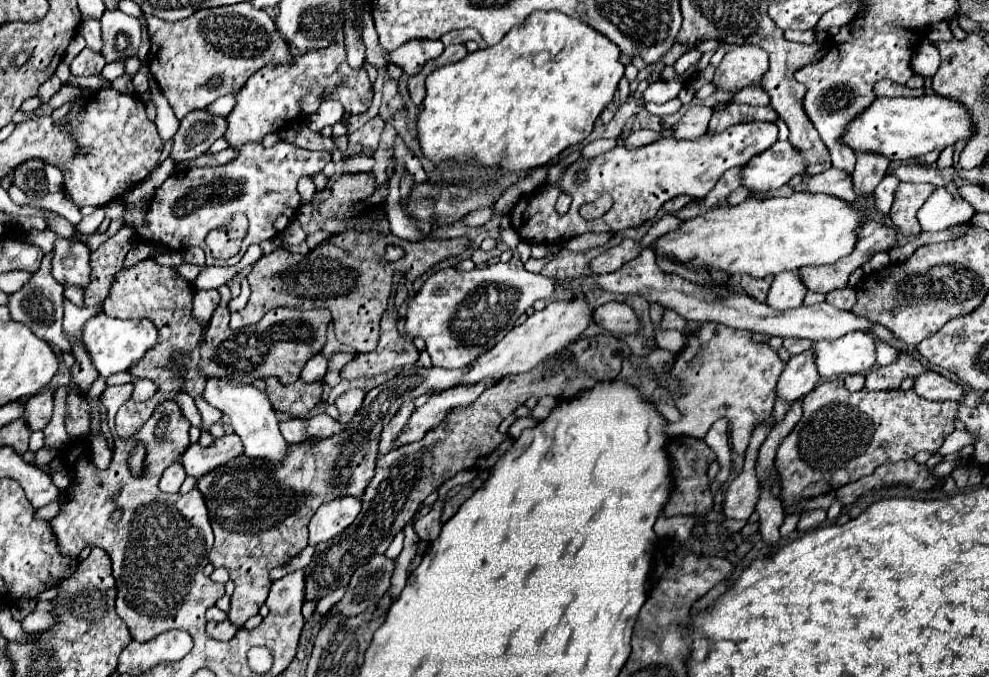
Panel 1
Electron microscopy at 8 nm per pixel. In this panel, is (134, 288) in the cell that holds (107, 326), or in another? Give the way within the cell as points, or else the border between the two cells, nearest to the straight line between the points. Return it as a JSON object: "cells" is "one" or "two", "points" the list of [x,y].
{"cells":"two","points":[[101,309],[108,316],[117,319],[149,319],[149,321],[152,321],[153,325],[155,325],[156,327]]}

